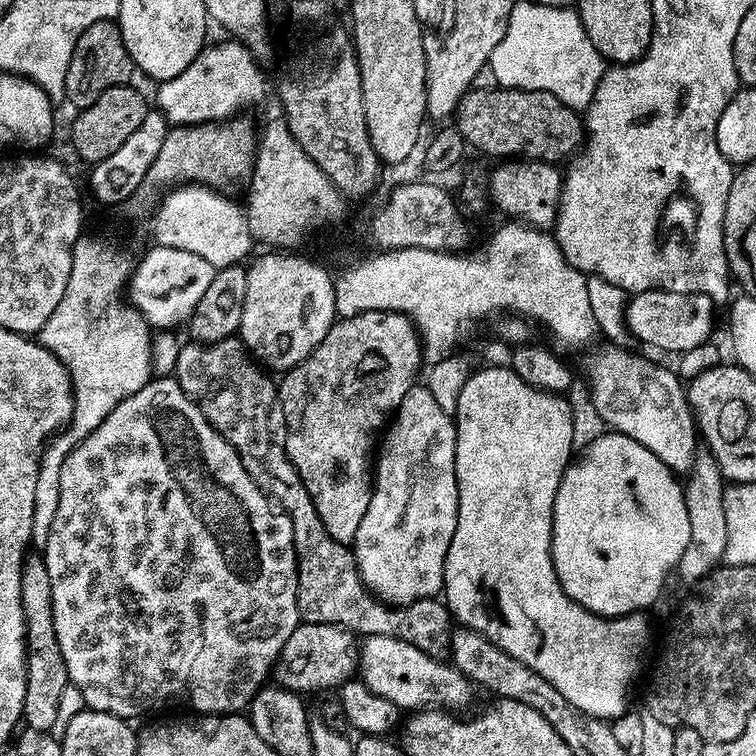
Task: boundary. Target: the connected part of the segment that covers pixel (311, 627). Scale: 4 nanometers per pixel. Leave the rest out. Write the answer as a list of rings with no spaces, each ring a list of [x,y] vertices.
[[[299,623],[290,634],[280,658],[274,665],[274,680],[289,692],[320,692],[323,688],[339,689],[340,685],[353,679],[358,668],[358,644],[353,633],[337,624]]]

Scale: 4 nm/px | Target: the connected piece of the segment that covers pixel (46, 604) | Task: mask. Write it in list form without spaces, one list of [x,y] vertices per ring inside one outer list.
[[[25,555],[22,566],[22,610],[26,626],[26,698],[23,723],[40,732],[51,733],[58,718],[58,701],[68,685],[66,662],[62,658],[62,646],[58,646],[58,634],[54,630],[54,602],[50,594],[50,570],[46,570],[43,555]]]

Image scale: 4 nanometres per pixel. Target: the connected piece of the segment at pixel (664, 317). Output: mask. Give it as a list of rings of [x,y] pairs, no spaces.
[[[655,288],[637,292],[627,301],[624,323],[627,331],[637,336],[644,344],[660,352],[687,354],[694,346],[702,346],[713,339],[712,327],[716,324],[717,305],[709,296],[693,292],[671,292]]]

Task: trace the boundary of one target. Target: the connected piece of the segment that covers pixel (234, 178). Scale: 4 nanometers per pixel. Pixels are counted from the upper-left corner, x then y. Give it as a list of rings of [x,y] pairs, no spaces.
[[[245,118],[221,120],[211,124],[181,124],[169,127],[162,150],[150,166],[147,183],[156,188],[185,182],[205,184],[207,188],[232,190],[252,175],[258,143],[258,128]]]

